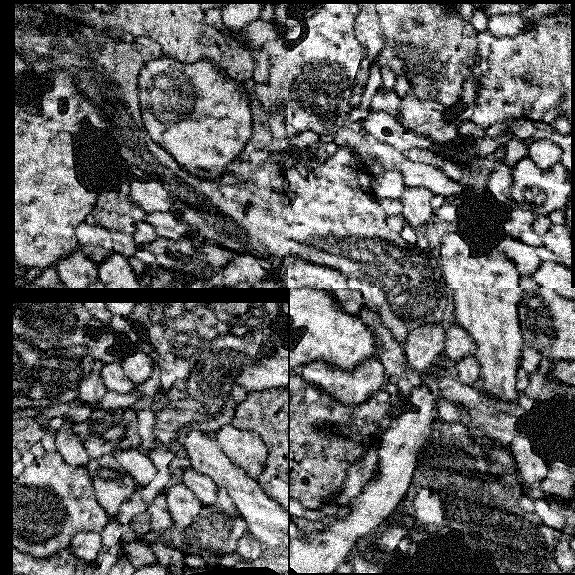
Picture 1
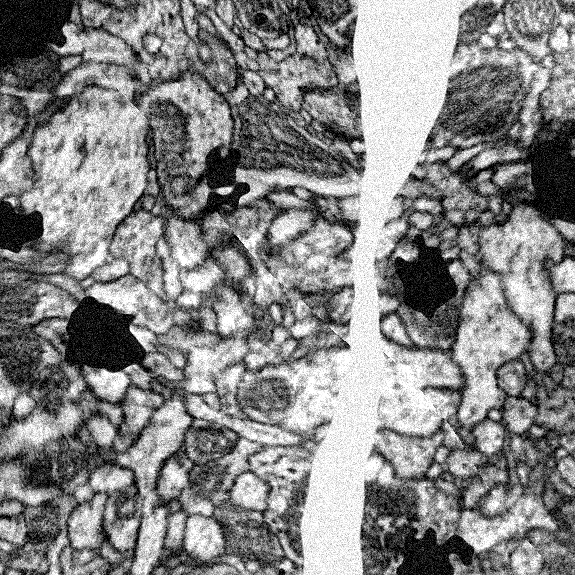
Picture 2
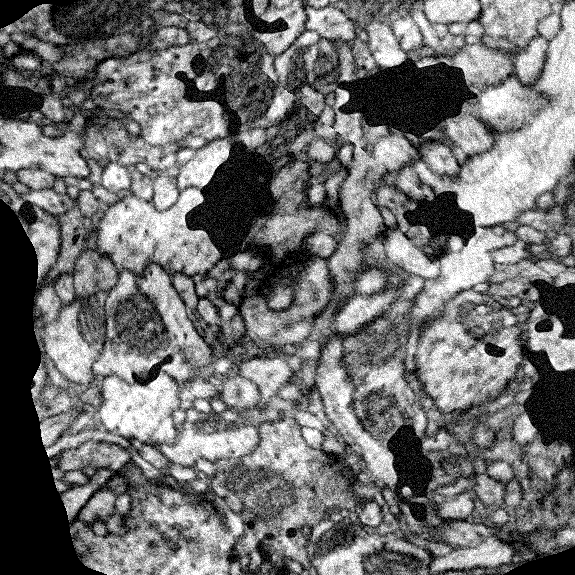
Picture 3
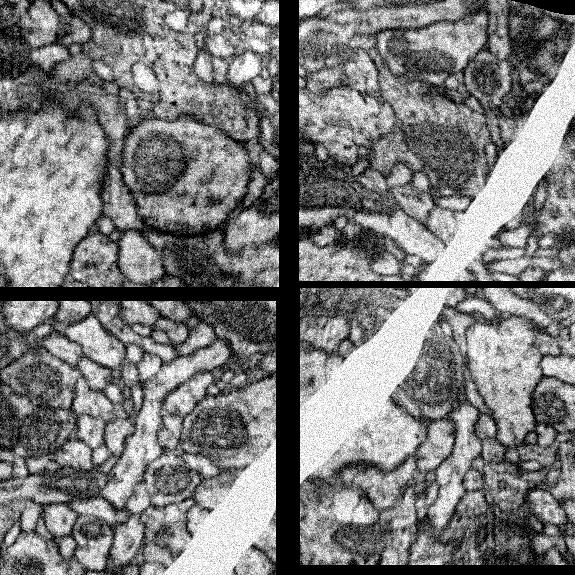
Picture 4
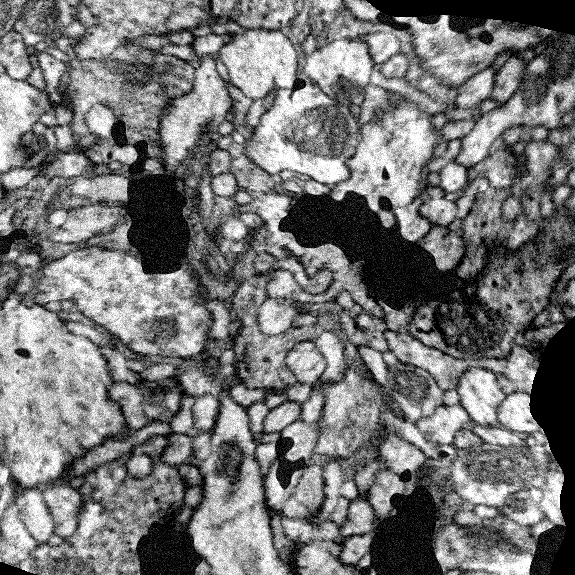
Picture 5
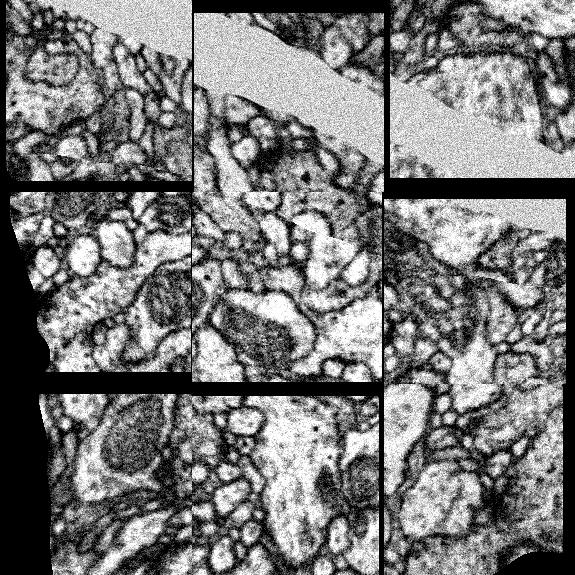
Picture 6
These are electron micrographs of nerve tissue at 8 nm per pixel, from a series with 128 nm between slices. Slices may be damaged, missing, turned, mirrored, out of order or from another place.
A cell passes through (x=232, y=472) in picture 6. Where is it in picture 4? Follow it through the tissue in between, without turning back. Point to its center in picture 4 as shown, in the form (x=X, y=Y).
(x=473, y=480)

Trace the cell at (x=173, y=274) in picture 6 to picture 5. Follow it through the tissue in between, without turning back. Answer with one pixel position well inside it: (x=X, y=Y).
(x=483, y=320)

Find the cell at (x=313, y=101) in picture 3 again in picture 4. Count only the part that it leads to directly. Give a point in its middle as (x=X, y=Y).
(x=178, y=405)

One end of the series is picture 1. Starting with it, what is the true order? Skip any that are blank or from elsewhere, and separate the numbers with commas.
1, 4, 2, 3, 5, 6

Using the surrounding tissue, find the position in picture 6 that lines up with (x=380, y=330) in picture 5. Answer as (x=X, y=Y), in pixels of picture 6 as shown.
(x=229, y=257)

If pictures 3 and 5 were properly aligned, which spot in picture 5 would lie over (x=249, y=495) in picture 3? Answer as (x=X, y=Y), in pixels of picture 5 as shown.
(x=139, y=69)

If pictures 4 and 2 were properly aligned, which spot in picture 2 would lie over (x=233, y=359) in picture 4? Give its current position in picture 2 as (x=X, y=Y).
(x=280, y=327)

